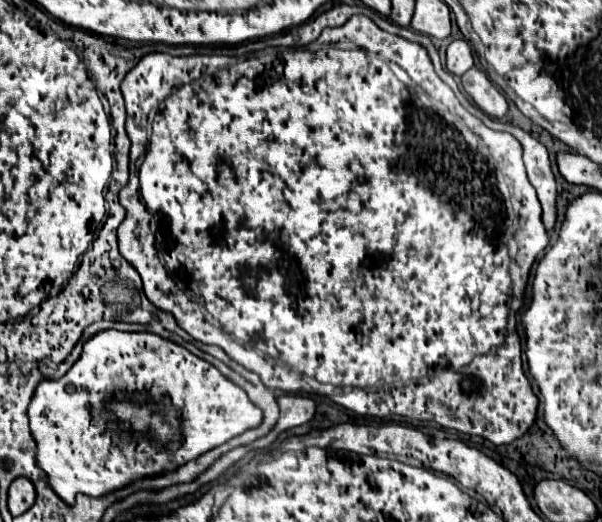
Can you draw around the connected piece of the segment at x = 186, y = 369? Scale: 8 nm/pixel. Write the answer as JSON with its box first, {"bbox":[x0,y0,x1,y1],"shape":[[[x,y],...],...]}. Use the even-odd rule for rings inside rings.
{"bbox":[27,330,263,506],"shape":[[[115,330],[97,332],[89,338],[83,344],[81,358],[65,376],[59,380],[41,380],[29,402],[27,416],[37,446],[37,466],[43,470],[47,486],[67,506],[75,504],[77,494],[101,498],[135,480],[173,472],[263,422],[261,408],[257,408],[237,384],[187,348],[153,332]],[[121,390],[147,392],[149,396],[123,394],[113,402]],[[161,394],[171,398],[173,404],[165,398],[153,400]],[[107,402],[111,402],[109,410],[113,410],[113,418],[105,408]],[[179,416],[181,434],[175,442],[177,432],[169,418],[179,420]],[[115,424],[127,424],[125,430],[131,436],[147,434],[147,440],[145,436],[139,440],[129,438]]]}

